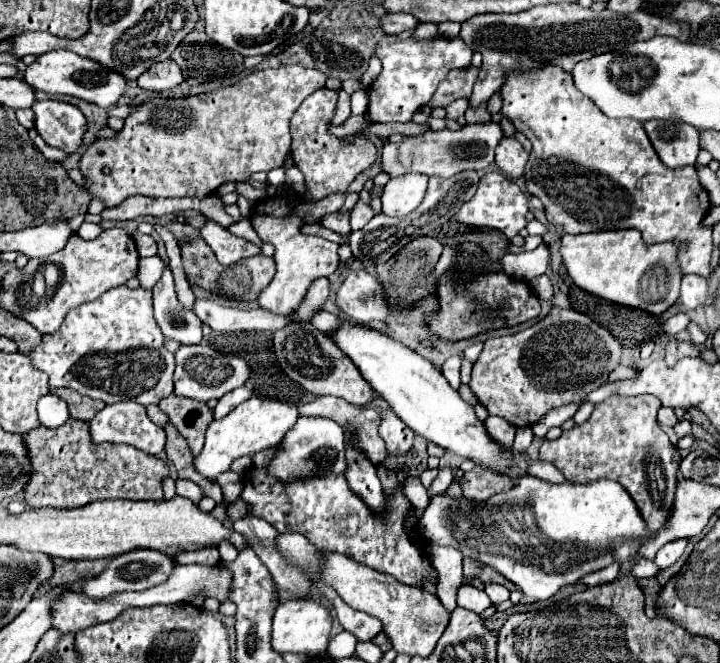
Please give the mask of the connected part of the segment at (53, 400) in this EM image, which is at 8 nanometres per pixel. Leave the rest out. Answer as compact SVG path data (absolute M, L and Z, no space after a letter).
M45 394L43 400L39 400L37 412L39 412L41 424L47 426L47 428L57 428L57 426L61 426L65 420L69 420L67 404L65 404L61 398L53 396L53 394Z

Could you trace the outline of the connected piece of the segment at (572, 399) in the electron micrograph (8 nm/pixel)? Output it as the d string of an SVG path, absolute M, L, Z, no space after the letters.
M553 308L543 320L535 322L531 328L523 332L485 340L481 354L473 364L473 376L469 388L473 390L477 400L487 408L489 414L501 416L509 424L525 428L533 426L553 408L583 402L591 390L607 382L607 376L615 370L619 360L621 360L621 344L601 324L597 324L595 320L591 320L581 312L569 308L563 310Z

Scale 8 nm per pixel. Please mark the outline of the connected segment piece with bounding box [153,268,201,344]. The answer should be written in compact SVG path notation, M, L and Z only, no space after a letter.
M165 268L161 280L153 288L153 314L163 336L179 344L201 342L201 320L177 300L171 268Z

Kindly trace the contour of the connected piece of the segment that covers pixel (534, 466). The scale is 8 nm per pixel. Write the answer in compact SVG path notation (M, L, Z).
M529 460L527 462L527 472L537 478L543 478L543 480L549 480L549 482L555 482L555 484L563 484L565 478L561 476L561 472L551 464L551 462L541 462L541 460Z

